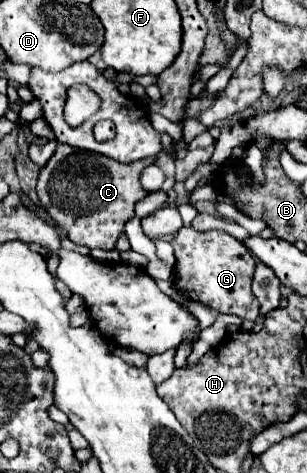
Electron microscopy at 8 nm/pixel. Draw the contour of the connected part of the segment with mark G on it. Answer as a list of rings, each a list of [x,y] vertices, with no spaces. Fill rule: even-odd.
[[[181,228],[171,240],[175,248],[175,286],[187,298],[203,302],[217,312],[235,314],[243,320],[259,318],[259,302],[251,292],[251,280],[255,270],[255,260],[249,250],[223,230],[197,232],[193,228]]]

